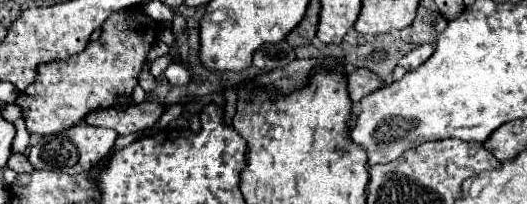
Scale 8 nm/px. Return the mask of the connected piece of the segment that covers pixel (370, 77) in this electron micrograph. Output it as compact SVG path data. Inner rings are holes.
M358 68L348 76L348 94L352 102L360 102L366 94L380 88L378 76L368 68Z

